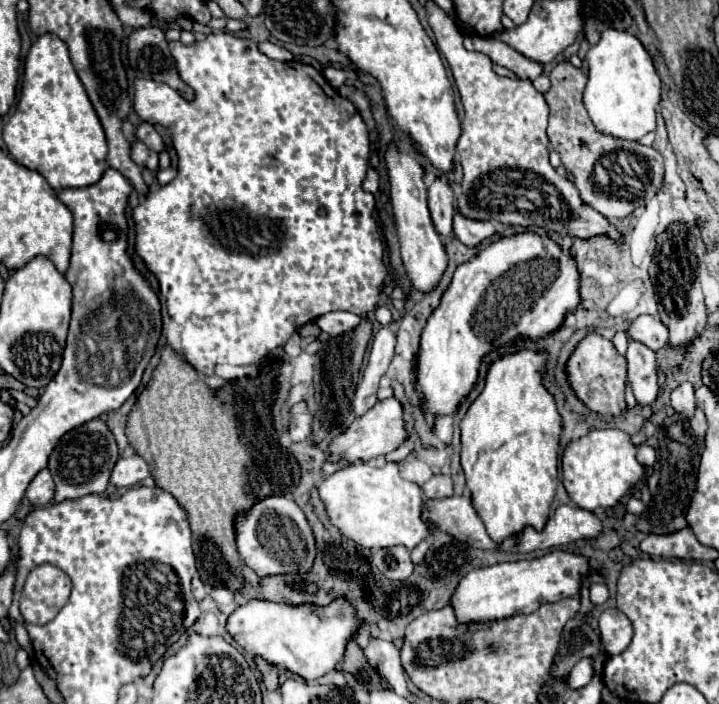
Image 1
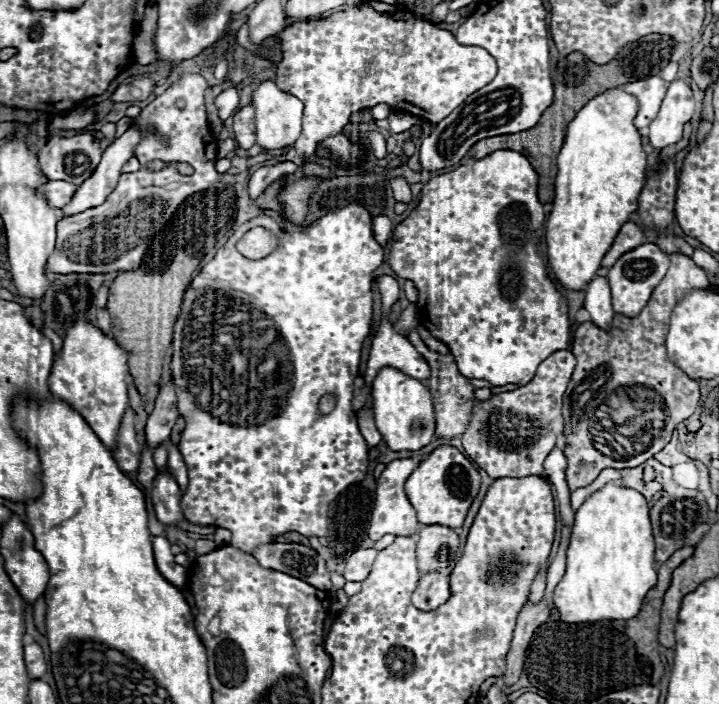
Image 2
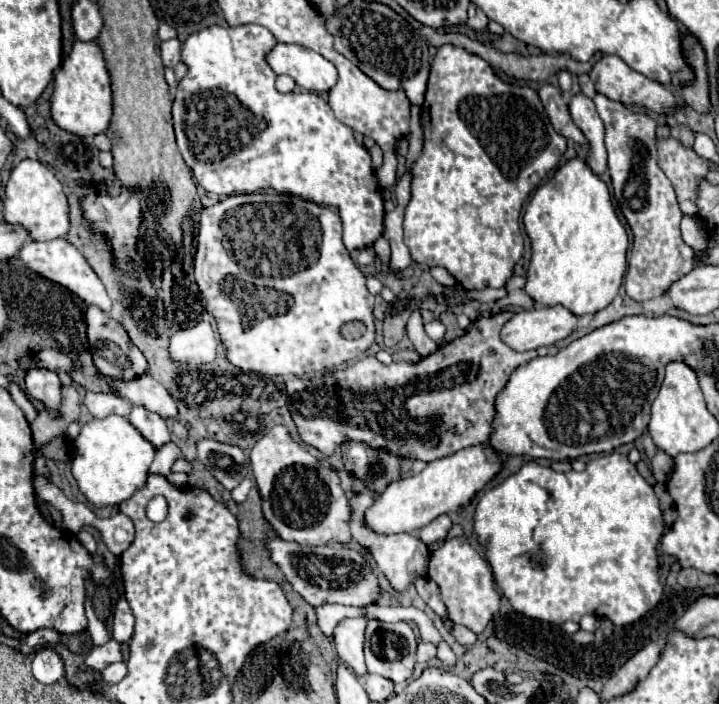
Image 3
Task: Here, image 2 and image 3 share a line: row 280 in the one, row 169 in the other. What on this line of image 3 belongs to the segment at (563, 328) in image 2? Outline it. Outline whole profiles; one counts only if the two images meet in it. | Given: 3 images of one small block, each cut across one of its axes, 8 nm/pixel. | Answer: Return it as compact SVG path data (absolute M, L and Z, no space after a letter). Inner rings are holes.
M450 44L438 48L438 52L434 54L426 100L422 104L422 126L424 126L424 150L412 168L412 198L410 198L410 204L406 206L406 214L404 214L404 244L410 248L412 260L422 266L428 266L428 268L434 268L434 266L446 268L456 278L456 282L462 284L466 290L504 288L506 280L512 276L514 264L522 258L522 252L524 252L524 238L520 232L522 204L530 196L530 192L558 166L558 162L562 160L562 156L566 152L566 138L560 136L552 128L552 124L544 112L544 106L532 88L502 82L496 76L496 72L482 58L468 54L466 50L450 46Z

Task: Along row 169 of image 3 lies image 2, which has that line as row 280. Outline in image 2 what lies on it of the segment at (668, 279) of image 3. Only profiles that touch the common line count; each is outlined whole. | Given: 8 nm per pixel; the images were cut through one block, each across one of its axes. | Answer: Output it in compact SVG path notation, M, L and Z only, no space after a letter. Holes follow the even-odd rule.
M640 244L634 250L622 254L618 258L618 262L608 270L614 310L618 314L624 314L624 316L636 316L636 314L640 314L640 310L650 300L652 290L664 278L666 270L668 270L668 264L670 264L668 254L664 254L656 244Z

